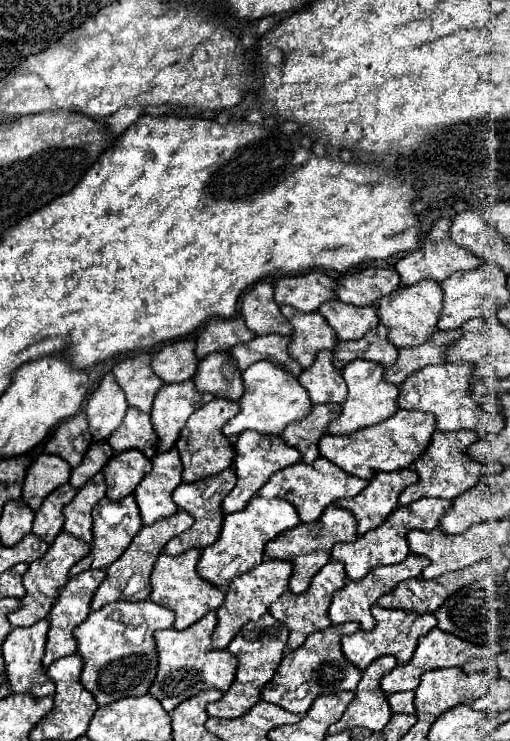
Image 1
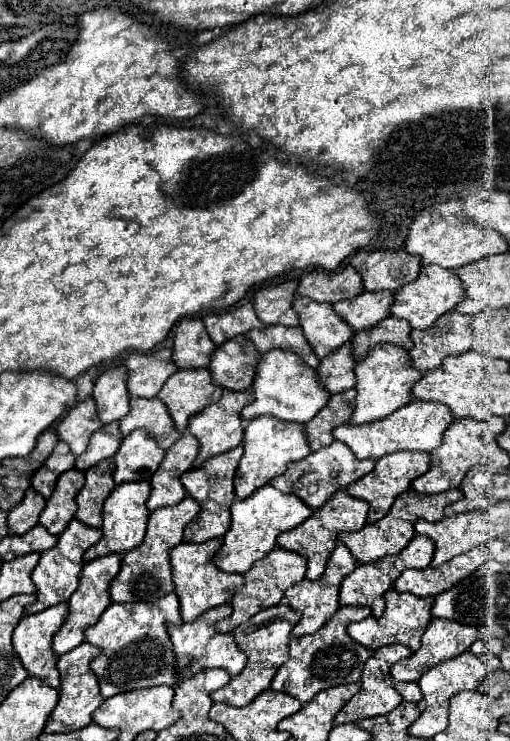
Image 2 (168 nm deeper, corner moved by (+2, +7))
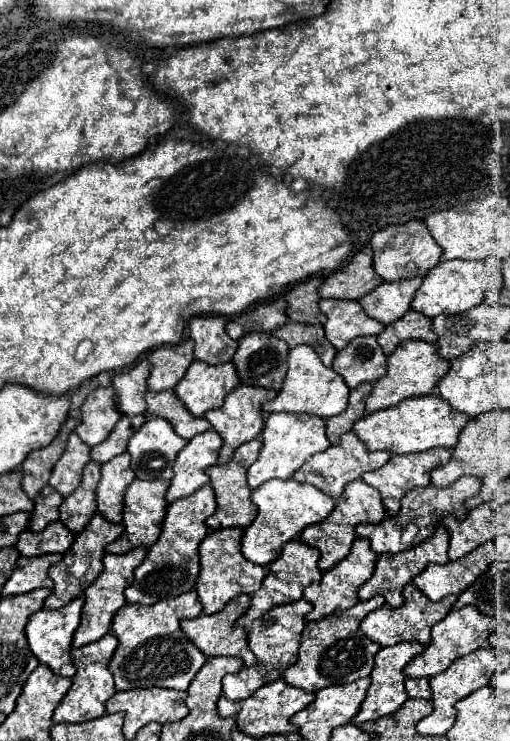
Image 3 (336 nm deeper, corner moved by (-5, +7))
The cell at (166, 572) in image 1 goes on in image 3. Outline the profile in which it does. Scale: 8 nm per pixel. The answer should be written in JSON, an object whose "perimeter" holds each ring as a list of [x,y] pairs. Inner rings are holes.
{"perimeter":[[[227,527],[227,529],[211,531],[199,545],[201,573],[199,573],[195,589],[199,593],[203,613],[207,613],[207,615],[221,611],[231,599],[239,597],[241,593],[251,595],[253,591],[257,591],[261,587],[265,575],[267,575],[265,565],[251,563],[251,561],[247,561],[243,557],[243,553],[241,553],[241,537],[243,537],[243,529]]]}

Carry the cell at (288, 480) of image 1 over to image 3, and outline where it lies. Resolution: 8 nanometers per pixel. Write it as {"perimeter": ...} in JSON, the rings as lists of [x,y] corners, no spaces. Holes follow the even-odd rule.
{"perimeter":[[[349,431],[349,433],[345,433],[345,437],[341,437],[339,445],[331,445],[327,451],[309,457],[307,463],[299,471],[295,471],[293,479],[299,483],[311,483],[317,489],[321,489],[323,493],[339,499],[347,483],[359,479],[367,471],[375,471],[375,469],[383,467],[389,461],[389,457],[391,455],[387,451],[367,451],[365,443],[359,437],[355,437],[353,431]]]}

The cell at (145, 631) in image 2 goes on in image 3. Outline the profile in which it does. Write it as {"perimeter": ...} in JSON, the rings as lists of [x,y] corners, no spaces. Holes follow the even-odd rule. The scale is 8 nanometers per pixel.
{"perimeter":[[[187,591],[173,599],[163,599],[151,607],[125,605],[117,611],[113,619],[111,633],[119,639],[109,669],[115,677],[115,687],[119,691],[135,687],[169,687],[169,689],[187,689],[191,679],[207,661],[207,655],[201,653],[181,631],[181,619],[193,619],[201,615],[203,607],[195,591]]]}

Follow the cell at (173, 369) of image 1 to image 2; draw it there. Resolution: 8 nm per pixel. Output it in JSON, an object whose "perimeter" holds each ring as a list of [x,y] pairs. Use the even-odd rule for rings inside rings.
{"perimeter":[[[182,319],[174,329],[172,363],[178,369],[208,367],[214,349],[216,345],[206,335],[202,319]]]}

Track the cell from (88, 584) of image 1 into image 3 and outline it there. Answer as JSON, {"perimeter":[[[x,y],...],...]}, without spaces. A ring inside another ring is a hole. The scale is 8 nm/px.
{"perimeter":[[[145,547],[131,549],[129,553],[123,553],[123,555],[113,555],[113,553],[105,555],[105,559],[103,559],[103,563],[105,563],[103,573],[85,591],[85,605],[83,605],[83,613],[81,613],[81,625],[77,627],[77,631],[73,635],[73,647],[83,647],[87,643],[99,641],[111,629],[113,615],[123,605],[127,605],[123,591],[133,583],[133,571],[135,571],[135,567],[141,565],[141,561],[145,559],[145,555],[147,555]]]}

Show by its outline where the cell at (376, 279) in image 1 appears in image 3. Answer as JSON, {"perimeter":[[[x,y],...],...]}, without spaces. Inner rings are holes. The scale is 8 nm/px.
{"perimeter":[[[409,221],[405,225],[389,225],[371,237],[375,271],[381,273],[383,281],[399,281],[405,277],[425,277],[433,267],[441,263],[441,247],[433,237],[429,237],[429,229],[425,229],[423,221]]]}

